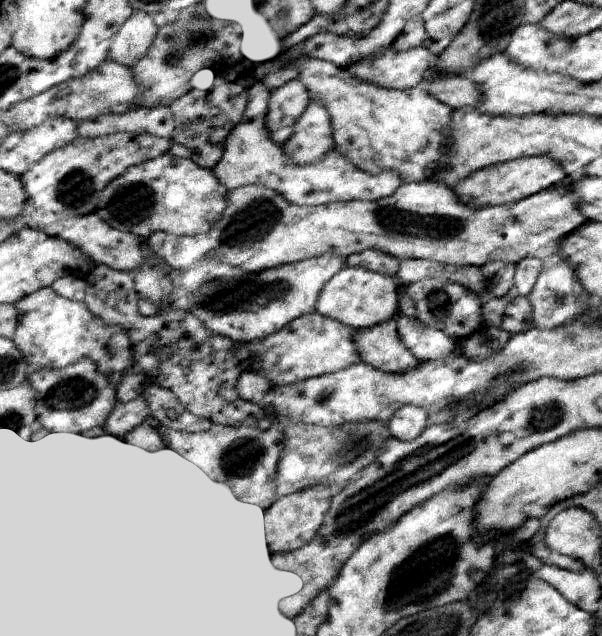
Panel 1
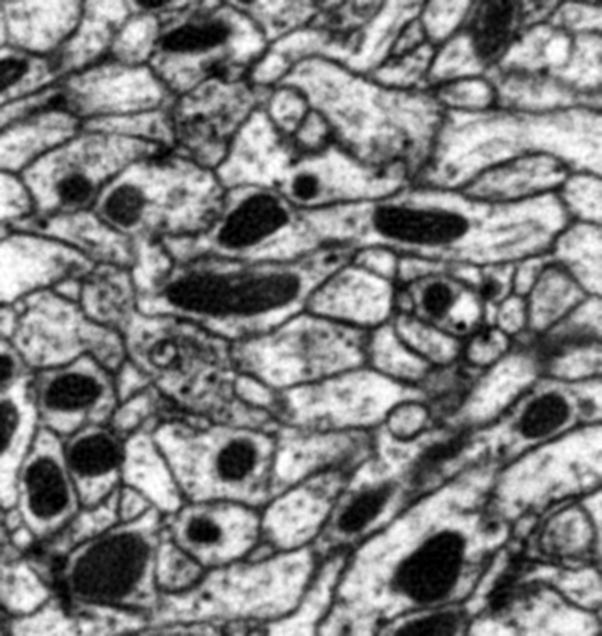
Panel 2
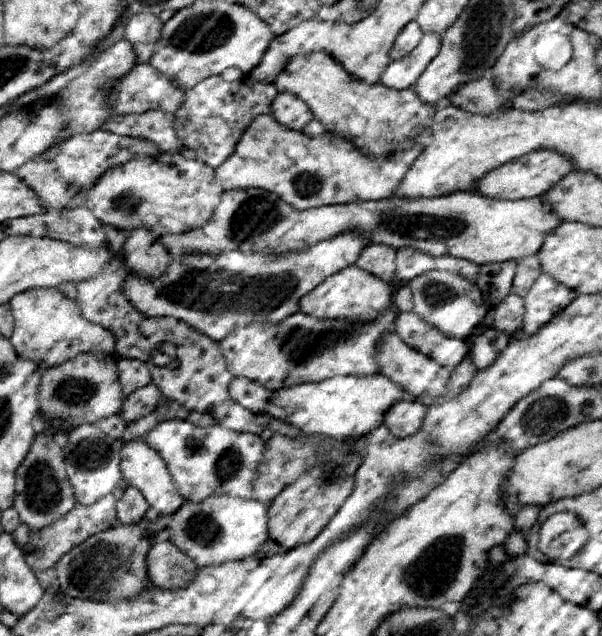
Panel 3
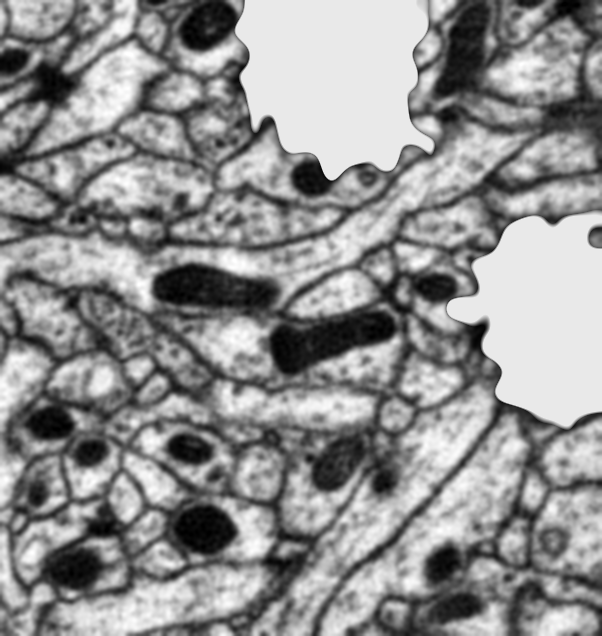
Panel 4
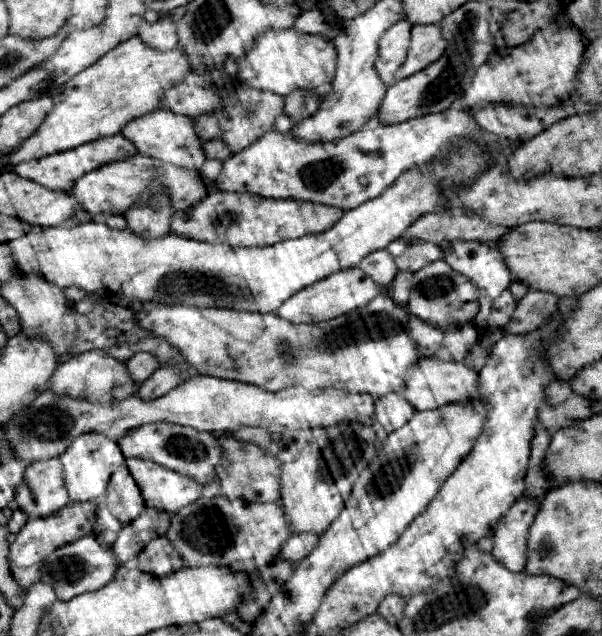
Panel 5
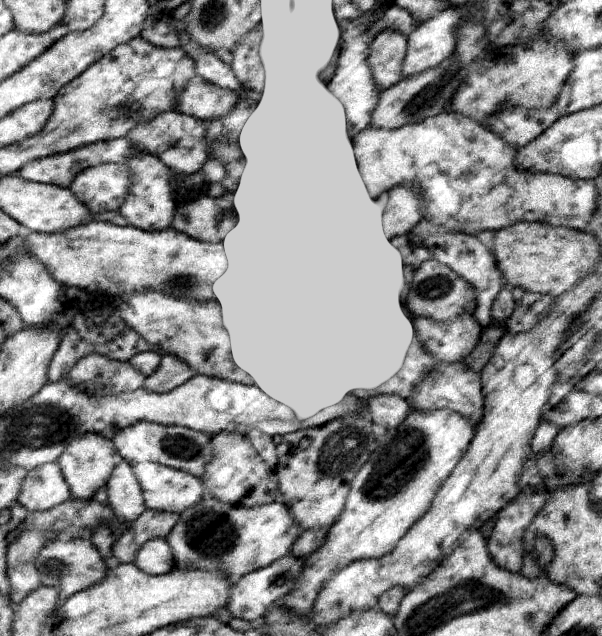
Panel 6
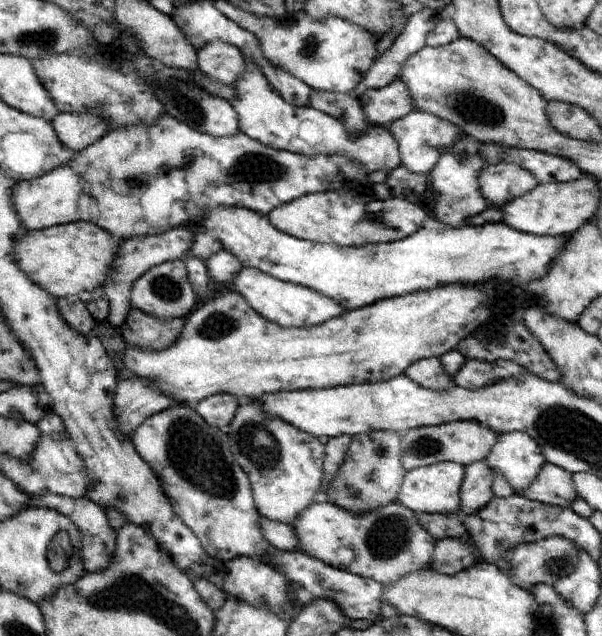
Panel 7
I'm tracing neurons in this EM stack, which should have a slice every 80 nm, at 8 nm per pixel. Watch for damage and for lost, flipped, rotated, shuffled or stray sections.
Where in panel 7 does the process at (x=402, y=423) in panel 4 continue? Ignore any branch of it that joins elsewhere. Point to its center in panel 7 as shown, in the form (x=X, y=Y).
(x=217, y=409)

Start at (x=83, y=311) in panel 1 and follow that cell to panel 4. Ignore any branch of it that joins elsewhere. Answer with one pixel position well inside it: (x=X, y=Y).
(x=48, y=316)

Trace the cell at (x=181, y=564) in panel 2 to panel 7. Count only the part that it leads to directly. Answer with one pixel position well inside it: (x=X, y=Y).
(x=448, y=556)

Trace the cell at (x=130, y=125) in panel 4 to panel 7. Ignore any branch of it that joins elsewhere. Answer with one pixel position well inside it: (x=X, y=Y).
(x=420, y=138)

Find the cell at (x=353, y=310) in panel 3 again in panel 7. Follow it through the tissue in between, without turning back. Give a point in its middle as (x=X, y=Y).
(x=285, y=304)

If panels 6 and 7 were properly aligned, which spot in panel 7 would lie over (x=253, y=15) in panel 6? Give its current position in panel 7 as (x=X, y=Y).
(x=348, y=15)

